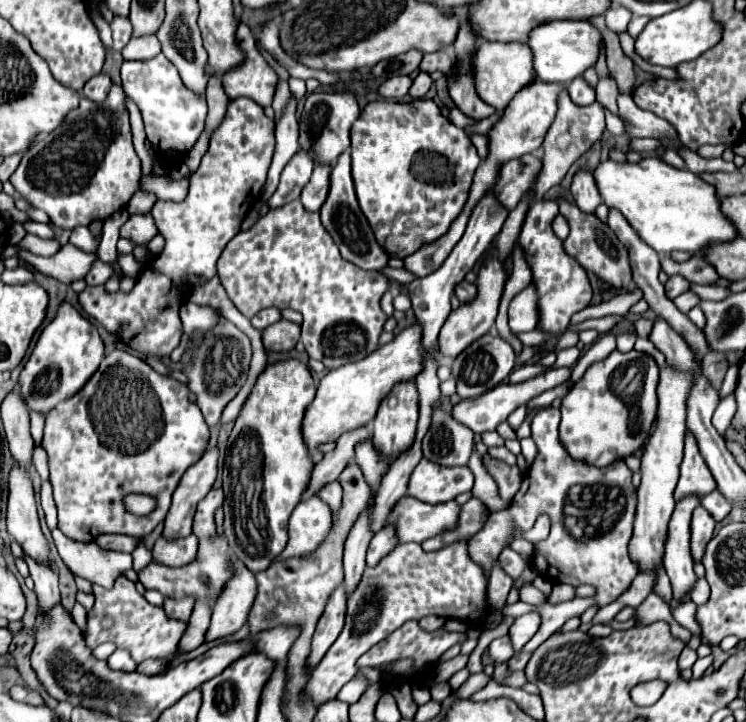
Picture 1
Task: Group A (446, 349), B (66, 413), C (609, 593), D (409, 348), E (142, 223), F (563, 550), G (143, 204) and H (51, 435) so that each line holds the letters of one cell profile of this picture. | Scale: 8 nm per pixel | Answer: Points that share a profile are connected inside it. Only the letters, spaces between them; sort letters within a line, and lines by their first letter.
A
B H
C F
D
E
G

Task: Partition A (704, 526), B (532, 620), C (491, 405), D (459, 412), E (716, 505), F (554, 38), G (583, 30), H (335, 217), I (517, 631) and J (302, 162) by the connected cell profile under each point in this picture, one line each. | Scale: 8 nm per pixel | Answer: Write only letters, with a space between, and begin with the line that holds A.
A
B I
C D
E
F G
H
J

